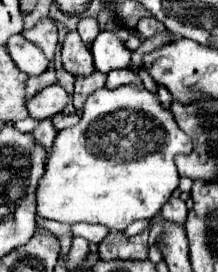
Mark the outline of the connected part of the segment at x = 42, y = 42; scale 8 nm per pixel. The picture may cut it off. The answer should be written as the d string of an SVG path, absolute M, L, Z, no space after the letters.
M52 18L38 22L30 30L24 30L22 36L26 40L30 40L32 44L36 44L38 48L42 48L42 52L48 56L48 60L54 60L54 52L58 46L58 30L56 30L56 24L52 22Z

